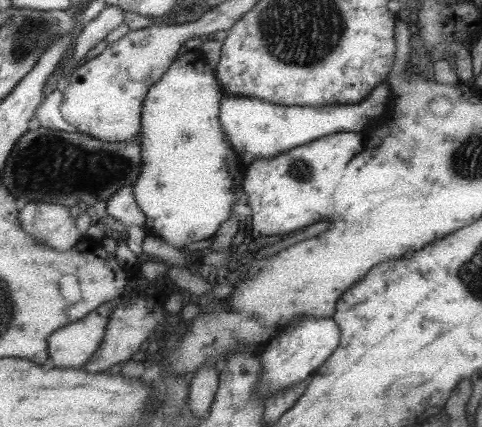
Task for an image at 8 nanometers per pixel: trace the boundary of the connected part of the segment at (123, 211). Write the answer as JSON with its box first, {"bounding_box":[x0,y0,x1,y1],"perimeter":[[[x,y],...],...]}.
{"bounding_box":[107,185,145,228],"perimeter":[[[125,185],[107,202],[108,214],[123,226],[139,226],[144,228],[145,216],[132,195],[132,187]]]}

